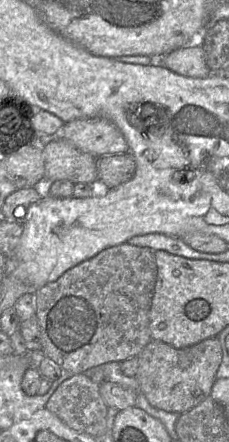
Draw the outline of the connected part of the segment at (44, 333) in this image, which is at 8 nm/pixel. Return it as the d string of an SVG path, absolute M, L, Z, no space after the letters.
M122 243L106 248L34 292L42 355L74 374L138 356L152 340L149 314L157 267L154 251Z

